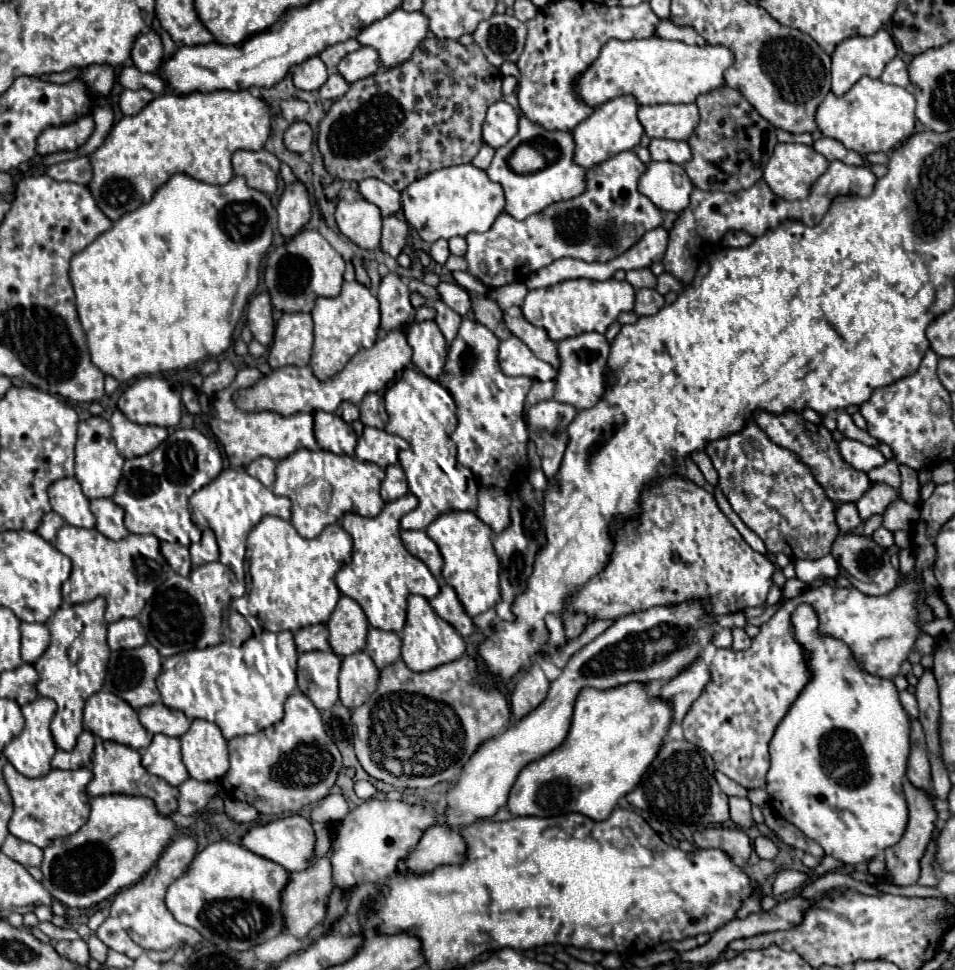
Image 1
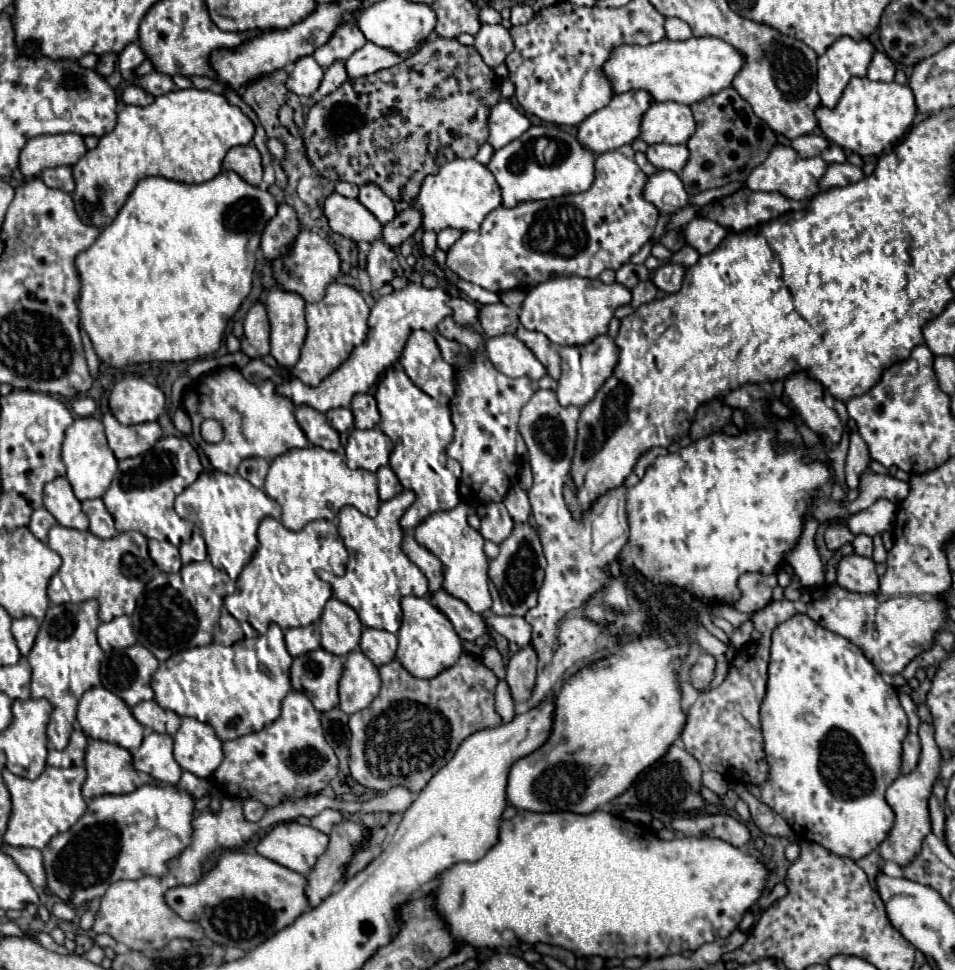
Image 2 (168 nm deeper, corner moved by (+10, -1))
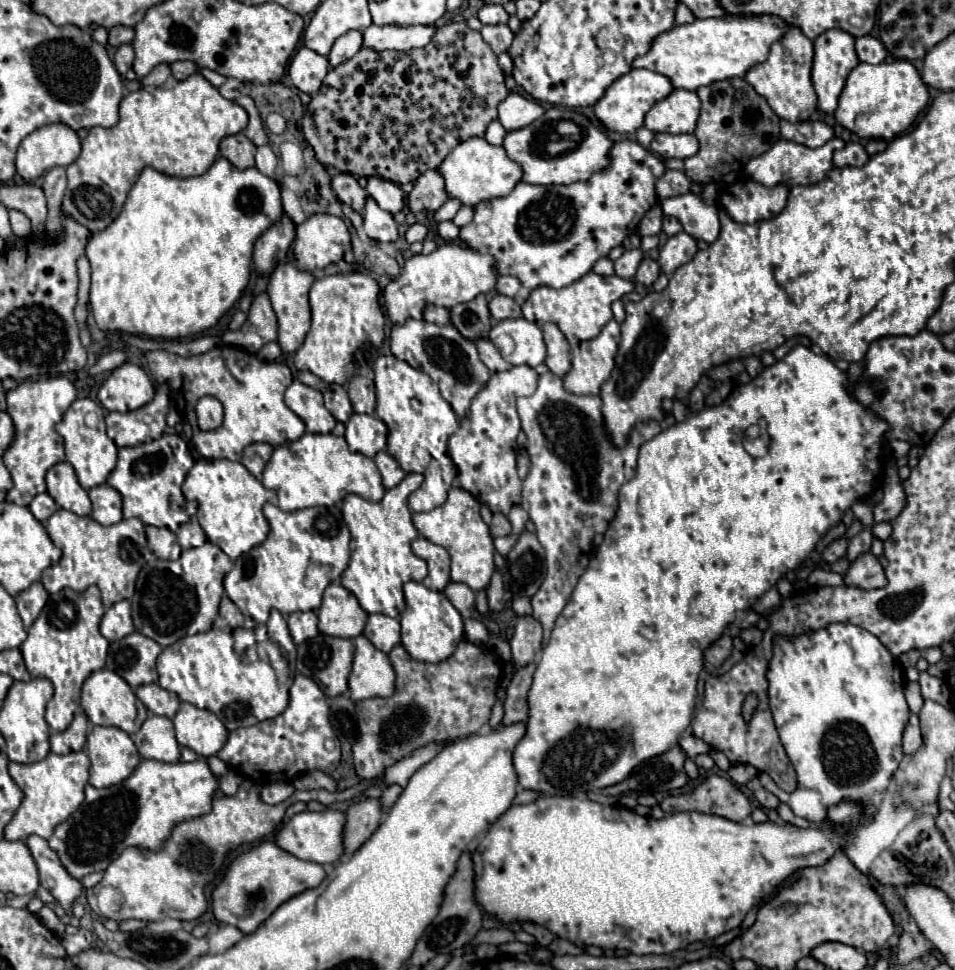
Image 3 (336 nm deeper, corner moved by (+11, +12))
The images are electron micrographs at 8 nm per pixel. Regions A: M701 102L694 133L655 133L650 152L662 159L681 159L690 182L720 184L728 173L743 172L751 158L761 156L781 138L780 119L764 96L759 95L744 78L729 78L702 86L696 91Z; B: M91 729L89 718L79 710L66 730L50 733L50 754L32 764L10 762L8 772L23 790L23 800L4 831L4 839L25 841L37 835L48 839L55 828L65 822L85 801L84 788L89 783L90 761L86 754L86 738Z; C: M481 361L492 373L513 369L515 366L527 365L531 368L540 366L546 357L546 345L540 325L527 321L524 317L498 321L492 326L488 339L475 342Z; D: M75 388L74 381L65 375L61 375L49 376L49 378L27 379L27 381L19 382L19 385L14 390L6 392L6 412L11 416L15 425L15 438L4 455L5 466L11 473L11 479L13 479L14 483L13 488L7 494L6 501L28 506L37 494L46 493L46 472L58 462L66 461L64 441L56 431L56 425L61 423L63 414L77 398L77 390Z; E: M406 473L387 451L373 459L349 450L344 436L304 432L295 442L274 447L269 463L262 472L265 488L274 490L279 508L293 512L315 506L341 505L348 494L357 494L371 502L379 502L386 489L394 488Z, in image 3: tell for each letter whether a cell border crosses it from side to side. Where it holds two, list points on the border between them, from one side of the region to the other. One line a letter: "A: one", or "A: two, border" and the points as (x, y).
A: two, border (694, 132), (698, 141), (698, 149), (684, 161)
B: two, border (84, 750), (70, 751), (63, 754), (50, 753)
C: two, border (489, 338), (501, 355), (514, 366)
D: one
E: two, border (373, 459), (379, 474), (385, 489)

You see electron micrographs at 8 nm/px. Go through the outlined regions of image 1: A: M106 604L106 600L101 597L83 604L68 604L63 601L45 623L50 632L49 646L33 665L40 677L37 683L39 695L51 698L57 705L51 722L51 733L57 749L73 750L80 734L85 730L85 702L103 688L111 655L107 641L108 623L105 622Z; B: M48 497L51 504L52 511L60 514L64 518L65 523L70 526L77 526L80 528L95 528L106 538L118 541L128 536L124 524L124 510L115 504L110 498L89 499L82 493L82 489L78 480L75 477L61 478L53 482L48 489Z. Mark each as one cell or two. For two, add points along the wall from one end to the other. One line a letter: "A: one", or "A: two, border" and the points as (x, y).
A: one
B: two, border (89, 499), (88, 505), (95, 517), (95, 527)

